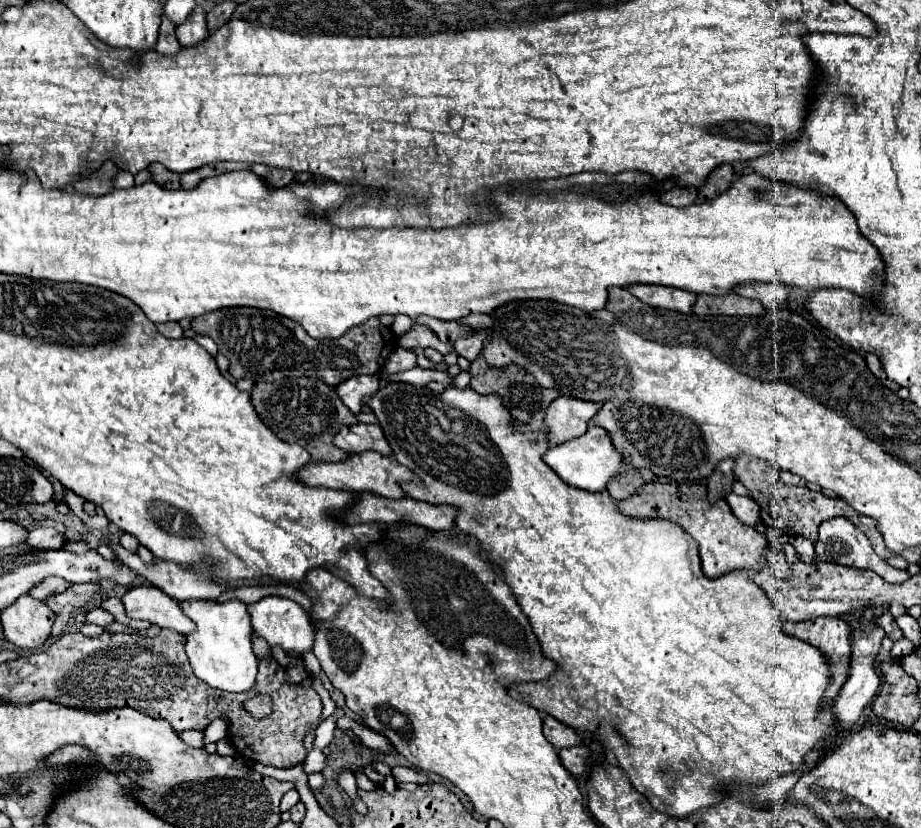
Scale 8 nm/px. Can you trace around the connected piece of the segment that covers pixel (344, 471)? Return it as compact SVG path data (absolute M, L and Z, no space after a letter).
M376 451L350 455L348 461L338 461L338 463L314 463L312 461L298 473L298 479L312 487L326 487L326 489L340 489L340 491L344 489L344 491L354 491L354 493L374 493L374 495L388 497L388 499L406 497L402 483L420 483L408 467L396 463L394 457L386 457Z

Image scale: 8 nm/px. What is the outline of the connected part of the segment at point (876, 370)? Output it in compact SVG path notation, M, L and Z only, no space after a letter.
M868 353L868 355L866 355L866 363L868 363L868 369L870 369L870 371L872 371L872 373L874 373L874 375L876 375L876 377L878 377L878 379L880 379L880 381L884 383L884 385L892 387L894 391L898 389L898 385L896 385L896 383L892 383L892 381L888 381L888 379L886 379L886 373L884 373L884 367L882 367L882 363L880 363L880 359L878 359L876 355Z

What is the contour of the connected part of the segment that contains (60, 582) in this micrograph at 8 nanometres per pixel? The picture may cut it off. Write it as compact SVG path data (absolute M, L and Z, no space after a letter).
M46 577L40 585L36 585L30 595L36 597L36 599L48 599L50 595L56 595L60 591L66 591L68 589L68 581L66 579L60 579L60 577Z

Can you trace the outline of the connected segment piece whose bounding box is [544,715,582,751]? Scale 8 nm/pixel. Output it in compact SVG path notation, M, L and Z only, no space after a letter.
M544 717L544 737L560 751L560 749L578 746L582 740L574 729L566 727L564 723L558 723L554 717Z

